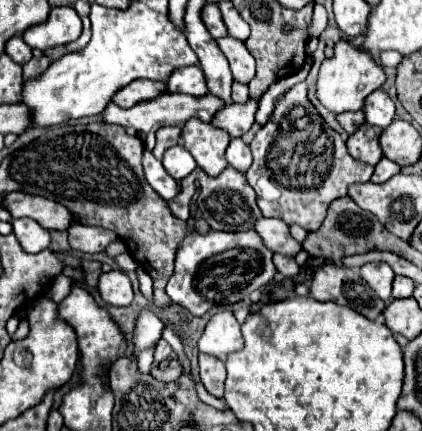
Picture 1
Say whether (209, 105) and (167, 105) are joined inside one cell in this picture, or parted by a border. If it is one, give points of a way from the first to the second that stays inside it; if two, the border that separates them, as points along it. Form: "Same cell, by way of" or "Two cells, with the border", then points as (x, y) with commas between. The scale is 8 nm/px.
Same cell, by way of (188, 101)

